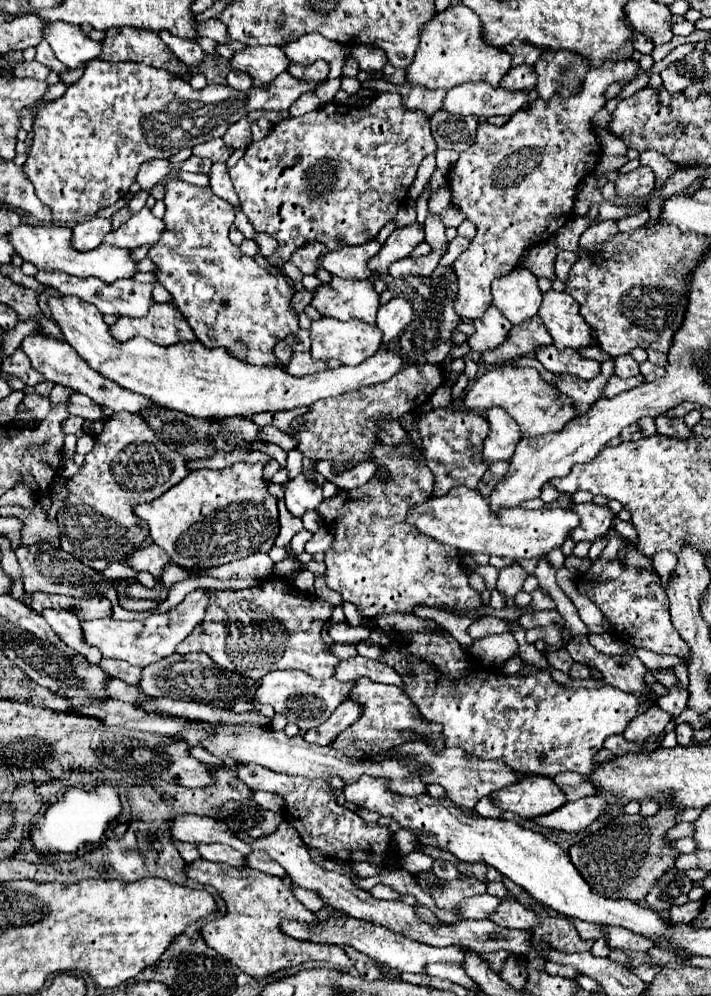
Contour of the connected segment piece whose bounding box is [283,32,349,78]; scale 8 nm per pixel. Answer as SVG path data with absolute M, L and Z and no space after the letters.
M317 32L299 36L299 40L283 46L283 52L293 64L313 64L315 60L327 60L330 66L329 78L341 76L341 68L349 56L349 48L339 42L327 40Z

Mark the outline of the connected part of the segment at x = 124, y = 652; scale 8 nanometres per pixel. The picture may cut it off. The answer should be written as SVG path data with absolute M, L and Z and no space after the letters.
M193 590L191 594L187 594L183 598L181 604L173 606L169 612L165 614L153 614L147 620L111 620L111 618L103 618L103 620L85 620L81 622L81 630L83 630L83 640L87 646L97 648L103 658L119 658L119 660L127 660L133 666L145 668L169 654L175 652L175 648L189 636L189 632L205 618L209 606L209 590Z

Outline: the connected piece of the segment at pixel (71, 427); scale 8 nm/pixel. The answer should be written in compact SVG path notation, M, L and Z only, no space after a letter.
M76 416L76 417L69 417L63 421L63 431L66 435L68 434L76 434L83 426L84 419Z

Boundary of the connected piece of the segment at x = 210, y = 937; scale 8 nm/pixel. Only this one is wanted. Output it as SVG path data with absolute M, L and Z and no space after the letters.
M205 860L189 862L185 866L185 874L199 884L215 884L215 888L221 890L219 894L227 904L225 916L201 928L201 936L205 936L205 944L209 944L209 948L217 950L221 956L237 964L237 968L251 974L253 978L259 980L289 964L301 964L309 960L325 960L325 962L333 962L333 966L339 968L351 968L351 960L341 946L309 944L303 940L293 940L291 936L279 930L279 922L283 918L295 918L309 924L315 922L315 914L307 910L293 896L293 892L281 882L281 878L251 868L233 868L229 864L215 864Z

